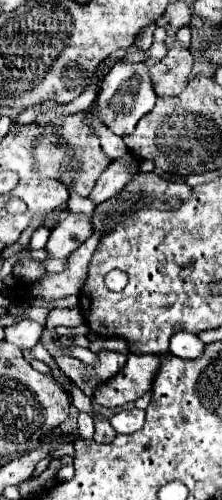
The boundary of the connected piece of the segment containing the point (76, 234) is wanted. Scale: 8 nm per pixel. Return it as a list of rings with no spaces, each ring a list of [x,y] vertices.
[[[68,216],[62,220],[48,238],[50,258],[68,258],[88,236],[92,234],[92,224],[84,216]]]

